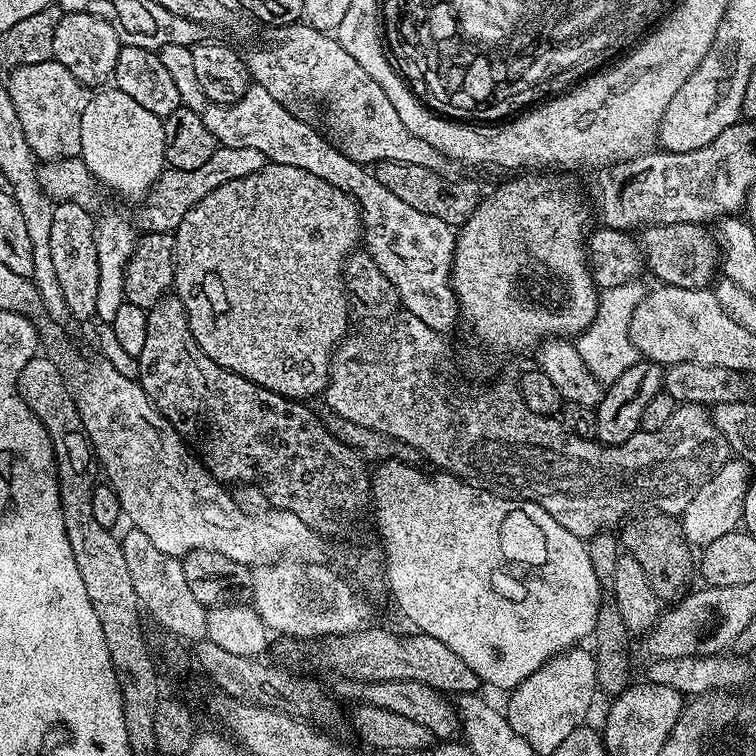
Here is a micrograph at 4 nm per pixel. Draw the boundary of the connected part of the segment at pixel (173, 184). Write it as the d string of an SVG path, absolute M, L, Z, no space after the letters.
M217 147L216 152L210 158L210 162L205 162L203 166L198 166L198 170L178 170L168 168L159 178L151 192L146 197L144 208L144 228L153 232L175 233L176 227L186 218L186 214L210 190L218 190L218 186L225 184L227 180L237 180L246 178L246 174L254 174L262 170L266 163L266 156L258 148L225 148Z

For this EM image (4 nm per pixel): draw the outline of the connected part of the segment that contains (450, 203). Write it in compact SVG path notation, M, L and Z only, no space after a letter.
M382 160L375 165L374 174L378 182L382 182L386 190L390 190L390 194L398 194L398 198L402 198L402 202L407 202L409 206L414 206L414 210L422 210L422 214L434 214L434 218L442 218L442 222L453 226L463 226L482 199L482 192L474 181L456 178L446 183L445 177L422 165Z

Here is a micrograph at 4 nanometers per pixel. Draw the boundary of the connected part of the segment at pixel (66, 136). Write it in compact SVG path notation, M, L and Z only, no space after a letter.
M55 59L13 68L9 76L12 76L6 80L9 96L35 159L40 162L77 159L82 150L82 113L88 105L90 88Z

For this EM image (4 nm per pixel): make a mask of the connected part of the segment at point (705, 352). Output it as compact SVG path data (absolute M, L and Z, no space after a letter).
M673 284L656 288L653 293L651 291L645 295L636 313L632 315L632 339L635 340L639 353L651 363L661 366L690 364L689 366L727 368L732 364L732 352L736 352L736 348L744 348L740 340L744 340L744 332L749 329L749 325L741 324L736 328L739 322L726 314L726 310L719 304L717 293L708 288L679 288Z

